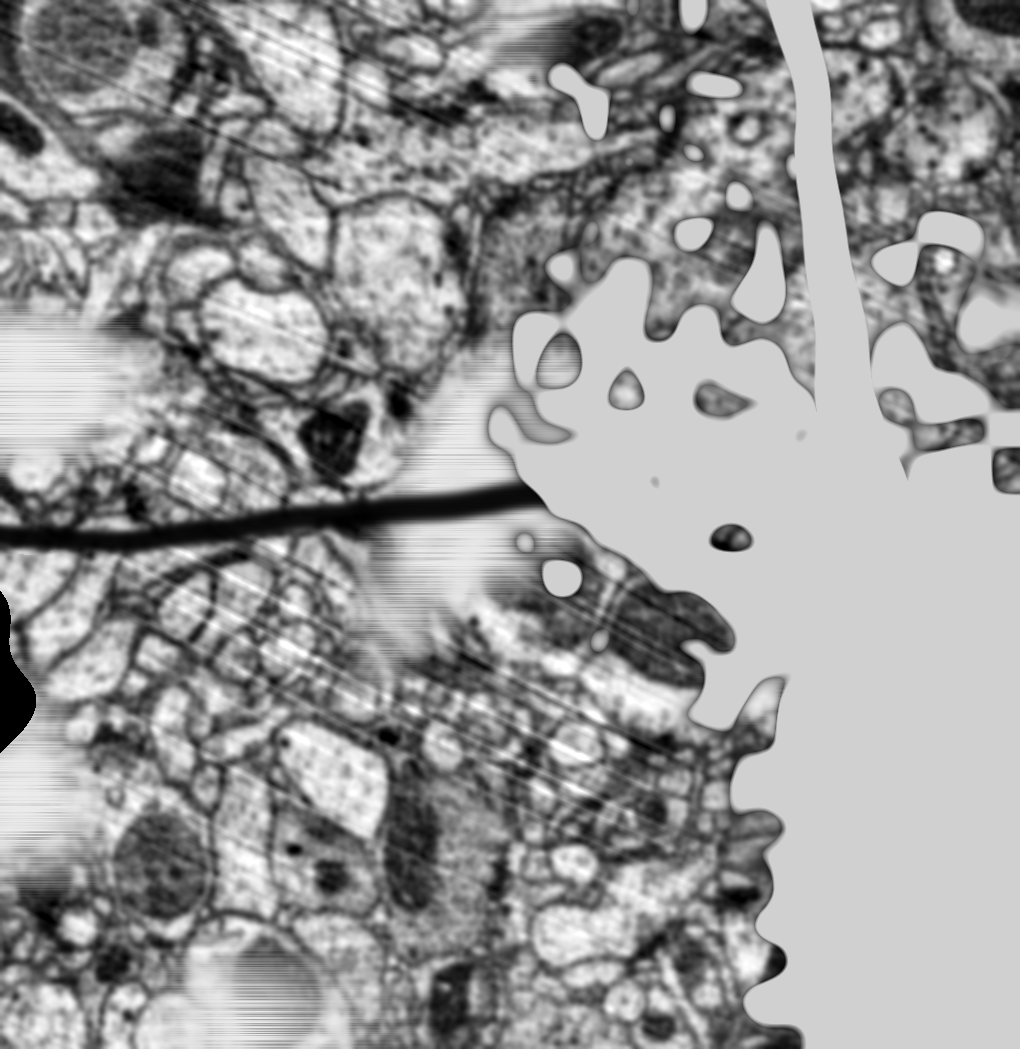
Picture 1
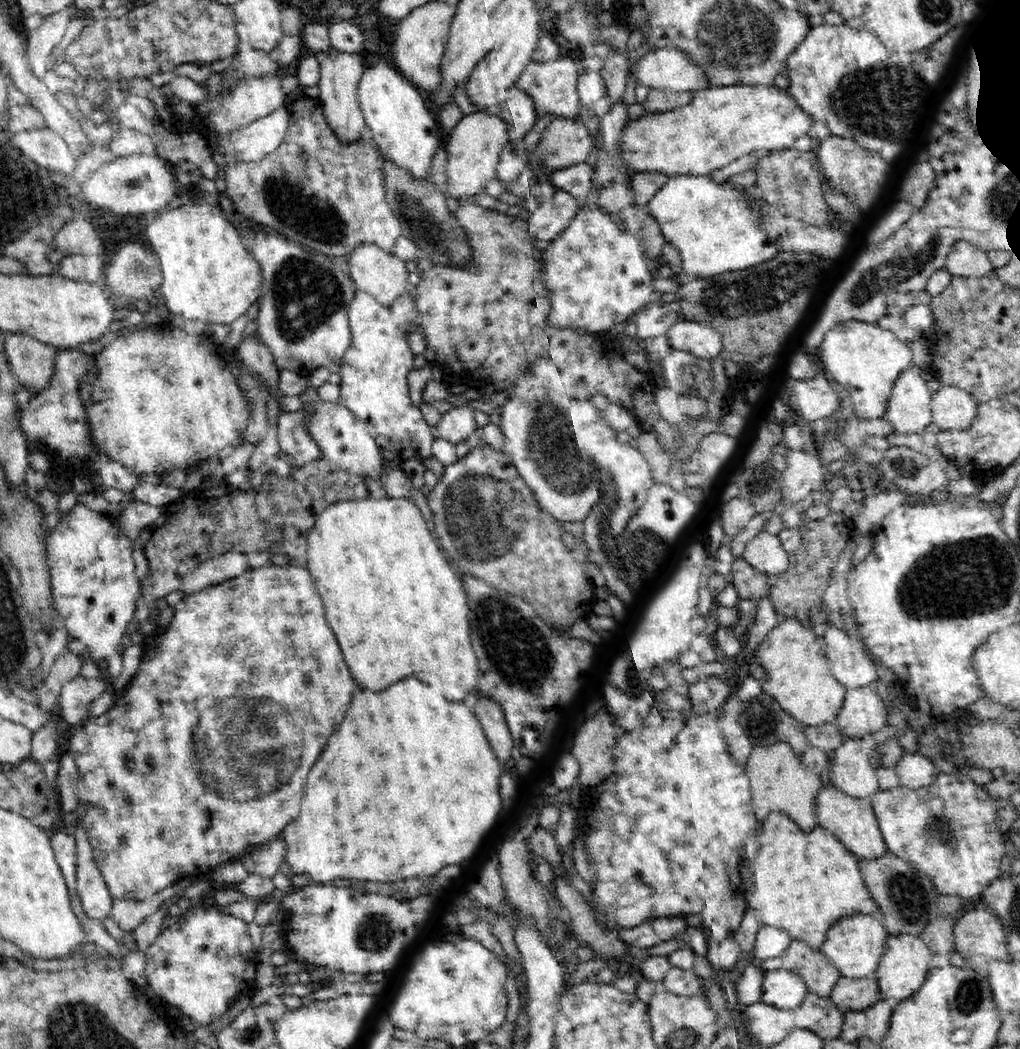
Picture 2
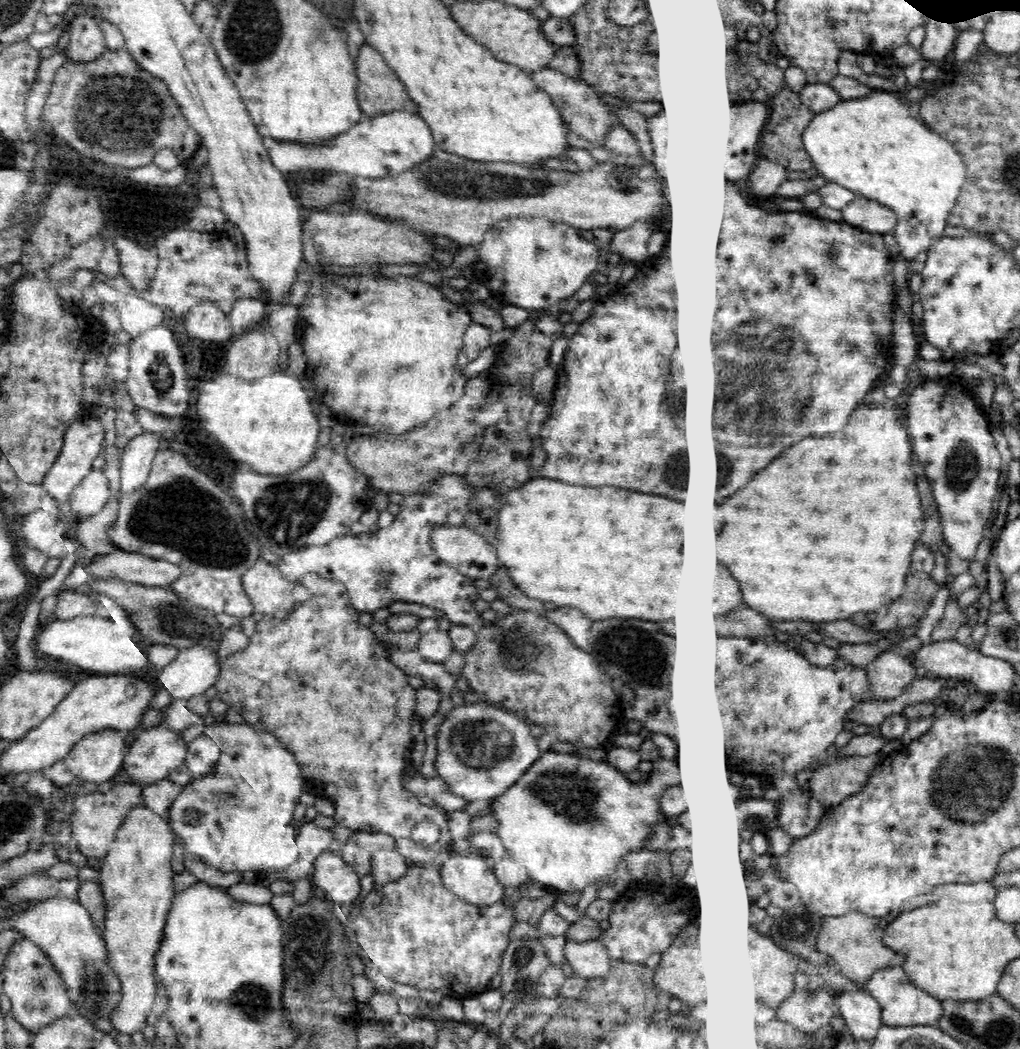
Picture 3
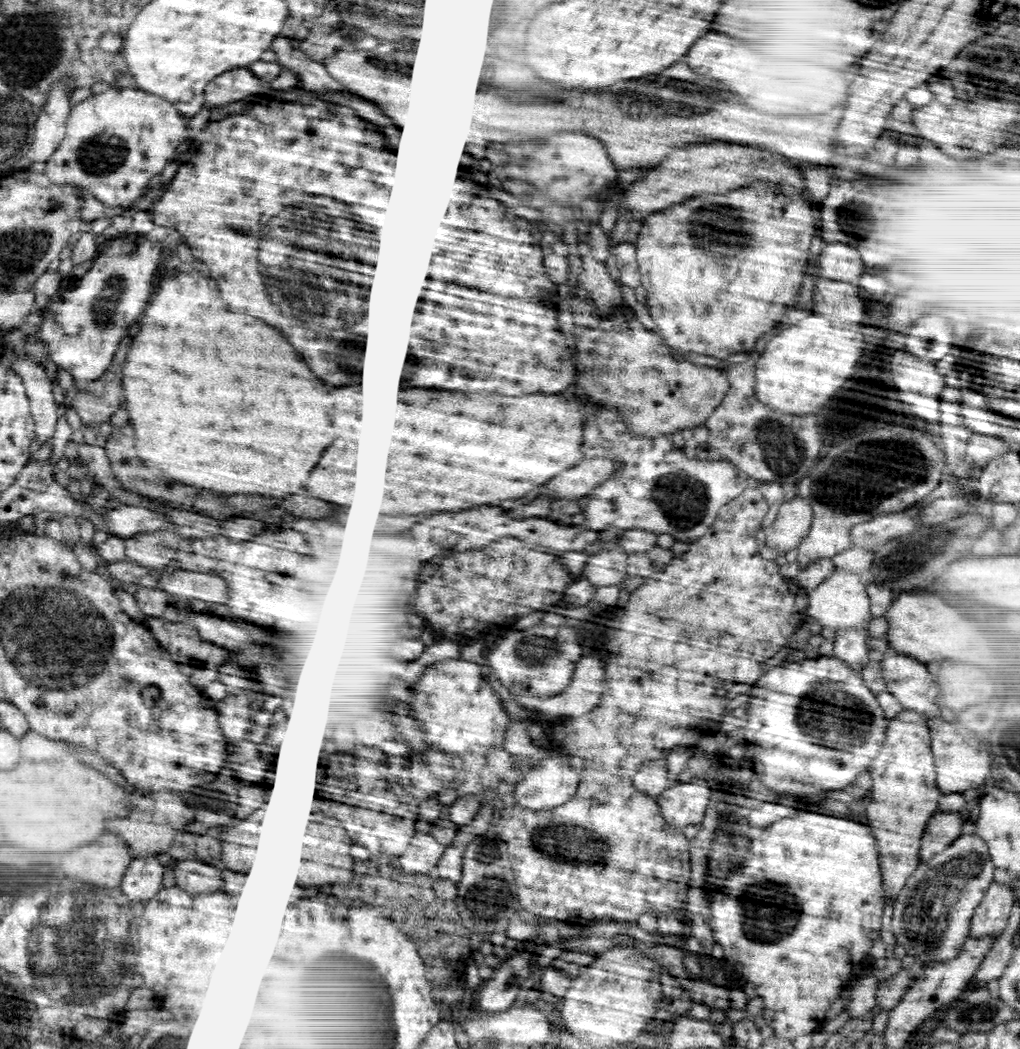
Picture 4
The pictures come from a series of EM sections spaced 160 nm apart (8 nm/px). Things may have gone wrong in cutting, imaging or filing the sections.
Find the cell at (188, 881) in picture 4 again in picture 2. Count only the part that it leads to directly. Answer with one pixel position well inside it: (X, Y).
(865, 712)

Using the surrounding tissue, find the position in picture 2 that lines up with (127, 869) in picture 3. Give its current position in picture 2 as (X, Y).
(632, 134)

